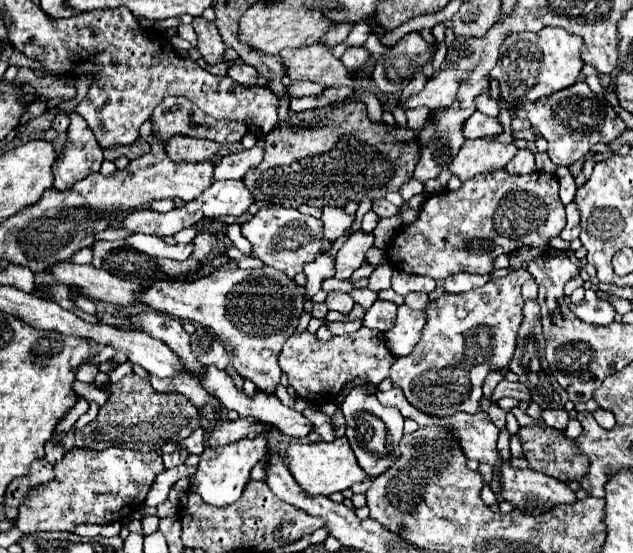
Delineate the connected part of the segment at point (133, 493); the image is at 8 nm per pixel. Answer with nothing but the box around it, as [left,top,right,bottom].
[17,447,165,533]

